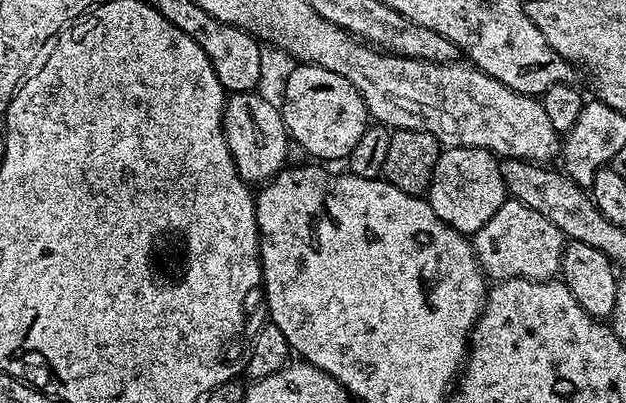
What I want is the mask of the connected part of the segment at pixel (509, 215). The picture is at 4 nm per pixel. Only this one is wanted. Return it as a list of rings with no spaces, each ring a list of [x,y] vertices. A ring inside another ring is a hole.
[[[505,199],[502,207],[498,207],[498,211],[490,215],[490,223],[477,230],[471,243],[480,270],[485,278],[493,282],[519,277],[531,281],[551,281],[561,272],[566,238],[561,229],[554,227],[554,223],[546,219],[546,215],[517,201]]]

